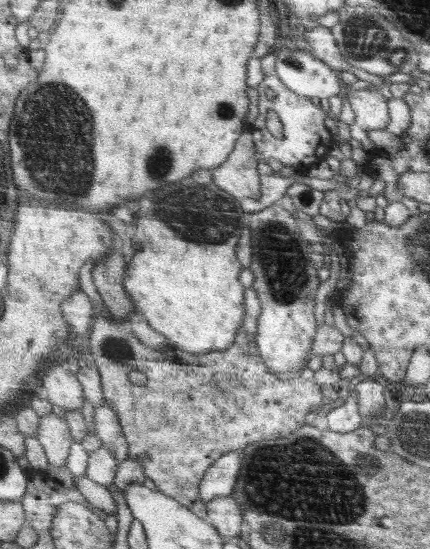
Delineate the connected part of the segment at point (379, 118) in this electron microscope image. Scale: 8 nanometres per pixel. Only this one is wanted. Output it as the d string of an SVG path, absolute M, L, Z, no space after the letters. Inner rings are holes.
M367 87L362 90L348 90L348 103L354 112L354 123L349 127L351 138L361 144L361 148L367 152L375 152L372 142L368 138L368 131L374 129L384 130L390 123L388 99L375 87Z

